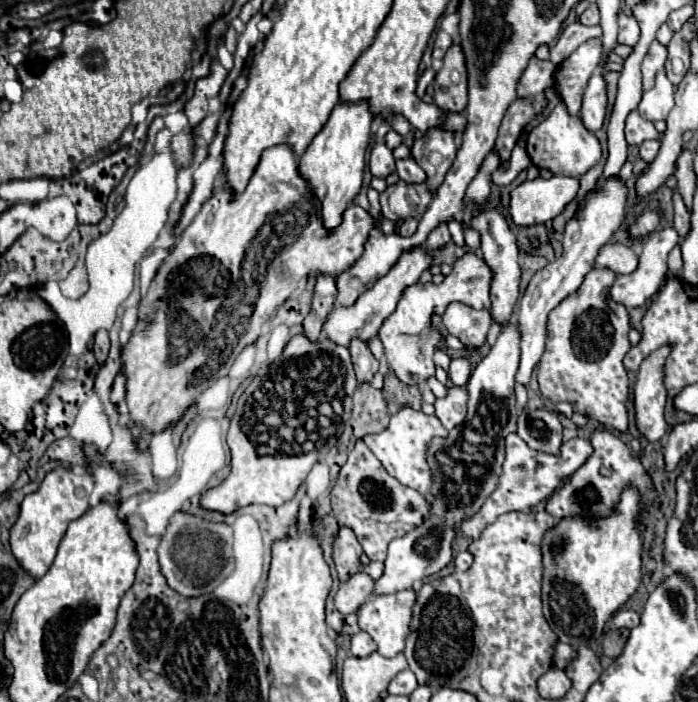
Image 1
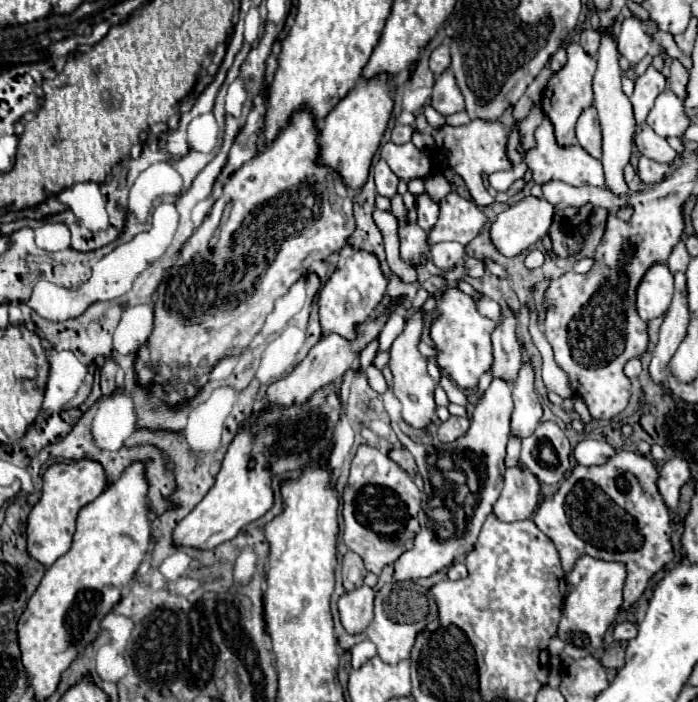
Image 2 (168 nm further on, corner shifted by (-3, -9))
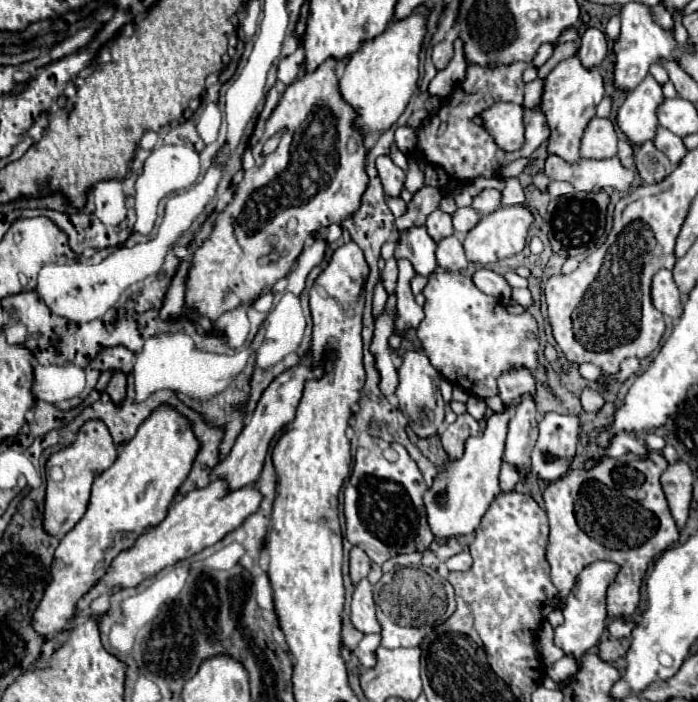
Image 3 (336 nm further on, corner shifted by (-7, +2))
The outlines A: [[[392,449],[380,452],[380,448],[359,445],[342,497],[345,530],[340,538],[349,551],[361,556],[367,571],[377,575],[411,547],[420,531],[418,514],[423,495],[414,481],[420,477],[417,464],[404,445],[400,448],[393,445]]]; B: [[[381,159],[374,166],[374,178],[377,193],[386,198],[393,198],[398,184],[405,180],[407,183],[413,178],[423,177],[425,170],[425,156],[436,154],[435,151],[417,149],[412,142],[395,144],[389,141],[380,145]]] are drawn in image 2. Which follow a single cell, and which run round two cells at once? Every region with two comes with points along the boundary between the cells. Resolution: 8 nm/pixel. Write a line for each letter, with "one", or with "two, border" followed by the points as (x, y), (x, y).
A: two, border (386, 450), (386, 454), (413, 479)
B: two, border (381, 157), (390, 168), (400, 180)

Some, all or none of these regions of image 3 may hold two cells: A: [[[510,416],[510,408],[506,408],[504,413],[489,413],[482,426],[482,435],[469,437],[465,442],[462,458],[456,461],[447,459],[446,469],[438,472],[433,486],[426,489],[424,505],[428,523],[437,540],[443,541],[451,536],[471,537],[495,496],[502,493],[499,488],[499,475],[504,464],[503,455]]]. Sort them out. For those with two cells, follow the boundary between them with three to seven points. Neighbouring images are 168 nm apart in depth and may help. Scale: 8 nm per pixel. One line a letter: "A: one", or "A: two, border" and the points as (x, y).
A: one

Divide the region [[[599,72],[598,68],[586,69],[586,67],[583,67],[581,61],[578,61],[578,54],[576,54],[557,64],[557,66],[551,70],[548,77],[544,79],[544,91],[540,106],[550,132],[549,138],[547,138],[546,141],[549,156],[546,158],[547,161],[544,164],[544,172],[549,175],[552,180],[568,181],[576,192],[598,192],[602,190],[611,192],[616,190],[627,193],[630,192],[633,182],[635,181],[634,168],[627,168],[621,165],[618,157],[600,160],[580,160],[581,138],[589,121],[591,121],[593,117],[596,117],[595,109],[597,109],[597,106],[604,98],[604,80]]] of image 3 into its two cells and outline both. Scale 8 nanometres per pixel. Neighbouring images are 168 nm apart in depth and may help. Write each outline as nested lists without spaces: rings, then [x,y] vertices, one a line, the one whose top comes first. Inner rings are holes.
[[[578,54],[557,64],[544,79],[544,91],[540,101],[541,111],[549,127],[547,153],[561,157],[566,164],[580,160],[580,141],[589,121],[596,117],[595,109],[604,98],[603,78],[598,68],[586,69],[578,61]]]
[[[549,154],[546,160],[544,172],[552,180],[568,181],[576,192],[598,192],[602,190],[611,192],[616,190],[627,193],[630,192],[635,181],[634,168],[621,165],[618,157],[600,160],[578,160],[576,164],[566,164],[566,161],[562,161],[561,157]]]

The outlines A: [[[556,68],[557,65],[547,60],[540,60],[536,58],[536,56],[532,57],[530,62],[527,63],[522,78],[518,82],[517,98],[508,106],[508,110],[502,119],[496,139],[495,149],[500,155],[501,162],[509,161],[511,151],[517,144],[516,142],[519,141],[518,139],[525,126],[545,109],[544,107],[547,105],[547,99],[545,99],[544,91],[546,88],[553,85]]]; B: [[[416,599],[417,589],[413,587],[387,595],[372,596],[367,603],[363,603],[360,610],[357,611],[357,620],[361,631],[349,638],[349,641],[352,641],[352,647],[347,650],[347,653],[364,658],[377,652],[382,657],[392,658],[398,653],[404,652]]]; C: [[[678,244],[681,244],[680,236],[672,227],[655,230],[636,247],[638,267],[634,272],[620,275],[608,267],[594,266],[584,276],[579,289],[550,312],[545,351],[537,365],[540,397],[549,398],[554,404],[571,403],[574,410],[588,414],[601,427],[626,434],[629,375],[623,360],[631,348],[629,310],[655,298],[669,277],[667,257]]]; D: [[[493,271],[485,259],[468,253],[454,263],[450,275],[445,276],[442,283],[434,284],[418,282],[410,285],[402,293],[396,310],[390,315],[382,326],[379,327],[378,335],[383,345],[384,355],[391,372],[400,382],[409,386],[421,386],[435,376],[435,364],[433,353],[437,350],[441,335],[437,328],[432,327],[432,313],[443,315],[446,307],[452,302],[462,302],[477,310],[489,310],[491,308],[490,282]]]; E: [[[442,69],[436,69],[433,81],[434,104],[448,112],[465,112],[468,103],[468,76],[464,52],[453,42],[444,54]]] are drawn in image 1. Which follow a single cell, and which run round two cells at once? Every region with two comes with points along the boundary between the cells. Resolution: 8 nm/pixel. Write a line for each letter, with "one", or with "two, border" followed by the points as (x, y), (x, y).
A: one
B: two, border (361, 630), (364, 630), (370, 636), (375, 643), (377, 651)
C: two, border (617, 274), (610, 287), (609, 294), (615, 302), (623, 304), (628, 310)
D: one
E: one

